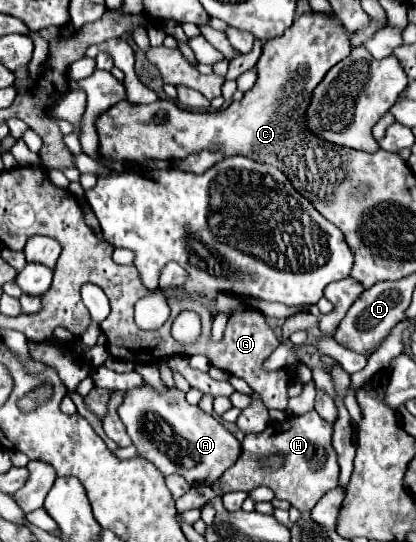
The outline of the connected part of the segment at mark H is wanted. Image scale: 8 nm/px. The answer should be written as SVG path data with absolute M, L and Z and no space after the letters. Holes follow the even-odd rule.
M312 410L302 416L288 416L284 422L270 422L262 434L250 434L242 440L242 454L238 462L228 468L218 486L192 488L182 498L176 500L176 510L184 512L190 508L200 508L206 502L224 496L226 492L250 492L258 486L268 486L278 500L290 502L304 516L314 508L314 504L332 488L338 486L338 468L336 452L332 452L332 424L324 424L320 416ZM274 458L280 458L282 464L274 466Z

